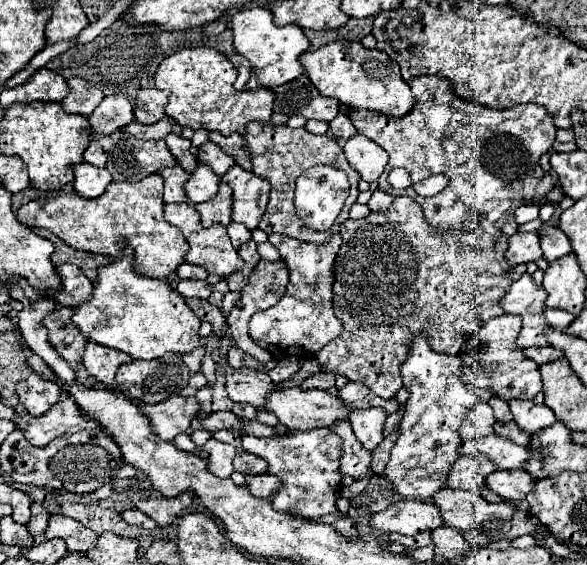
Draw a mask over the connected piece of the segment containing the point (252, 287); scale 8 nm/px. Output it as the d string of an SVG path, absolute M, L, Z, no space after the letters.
M261 259L259 265L253 269L247 285L241 289L241 297L239 301L235 303L233 311L227 315L227 323L229 323L229 329L231 329L231 335L233 335L233 341L249 355L253 355L259 363L267 363L271 361L271 353L267 349L261 349L251 337L249 337L249 319L261 311L261 309L269 309L271 305L275 305L283 295L285 295L285 287L287 287L287 277L289 277L289 271L285 267L283 261L265 261Z

